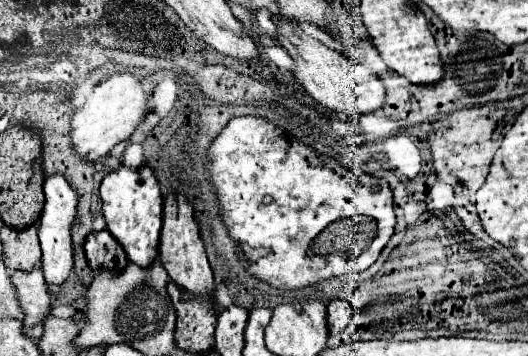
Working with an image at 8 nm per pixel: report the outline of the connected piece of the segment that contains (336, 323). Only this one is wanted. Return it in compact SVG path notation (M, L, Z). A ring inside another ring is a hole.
M332 300L328 304L328 332L330 334L342 332L348 326L352 314L354 312L346 300Z

